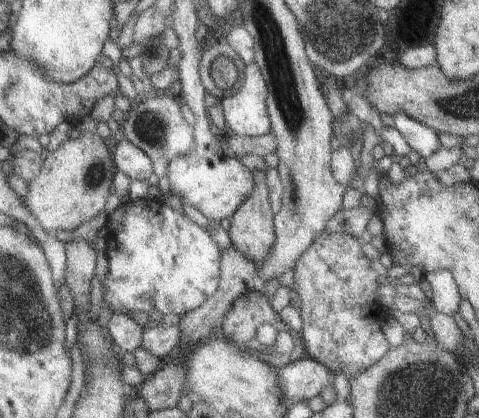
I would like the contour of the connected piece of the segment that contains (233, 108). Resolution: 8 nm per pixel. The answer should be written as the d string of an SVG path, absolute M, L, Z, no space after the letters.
M246 65L238 92L221 100L229 132L257 137L272 131L268 100L269 86L260 65Z

